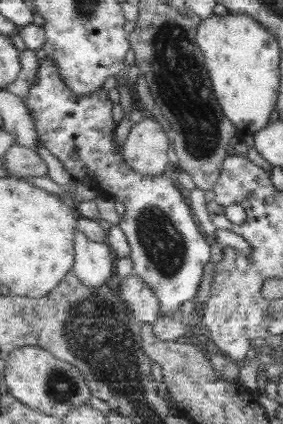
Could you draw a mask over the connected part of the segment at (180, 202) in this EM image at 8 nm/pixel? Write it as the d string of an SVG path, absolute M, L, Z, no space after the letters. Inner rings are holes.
M45 56L38 60L38 71L33 83L26 84L29 94L24 103L29 109L31 117L36 123L40 139L46 149L55 157L74 180L88 185L91 189L108 196L114 202L124 205L125 213L119 222L120 229L126 233L132 247L130 258L134 261L134 272L155 292L160 302L160 311L163 317L174 317L180 308L198 294L203 281L205 265L211 261L212 245L208 237L201 233L191 205L185 203L179 185L170 179L167 172L159 176L147 176L138 173L127 163L123 156L123 147L117 140L117 121L113 117L113 101L105 89L99 89L92 95L76 95L62 78L62 69L53 59Z

